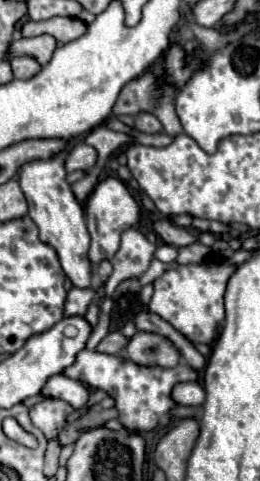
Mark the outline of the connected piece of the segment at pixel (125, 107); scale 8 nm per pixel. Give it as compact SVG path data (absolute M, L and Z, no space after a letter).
M147 71L145 75L133 79L127 83L115 105L113 105L113 115L123 117L123 115L137 115L141 111L153 113L165 127L165 133L169 137L177 137L183 133L183 127L179 123L179 117L175 115L173 99L175 99L175 89L173 87L157 87L157 77L161 71Z

